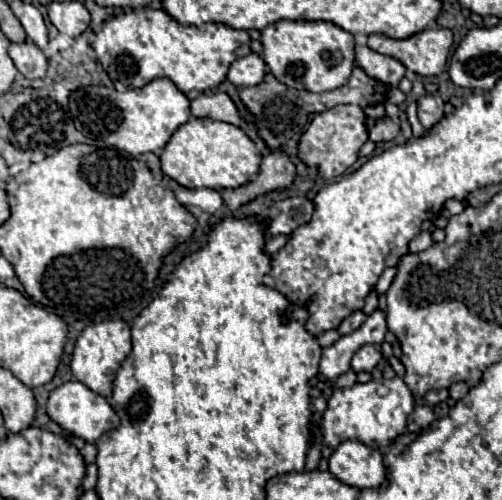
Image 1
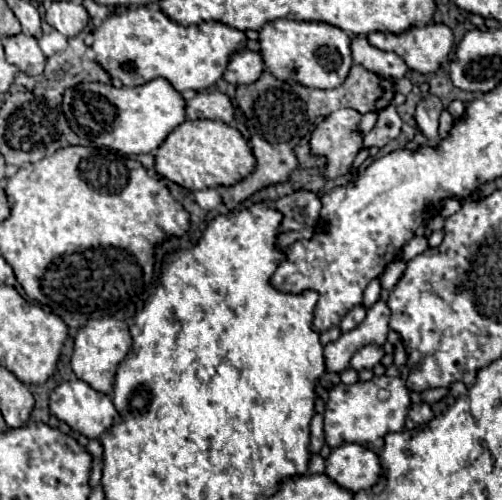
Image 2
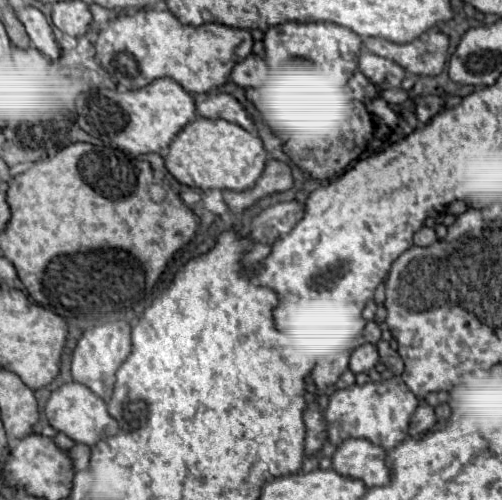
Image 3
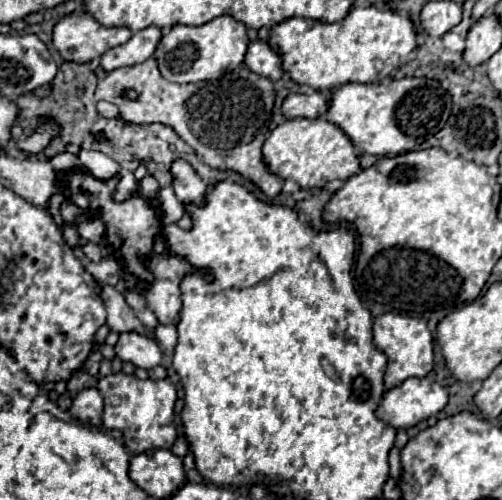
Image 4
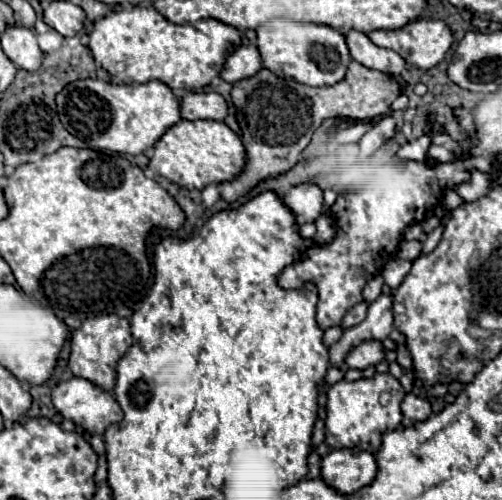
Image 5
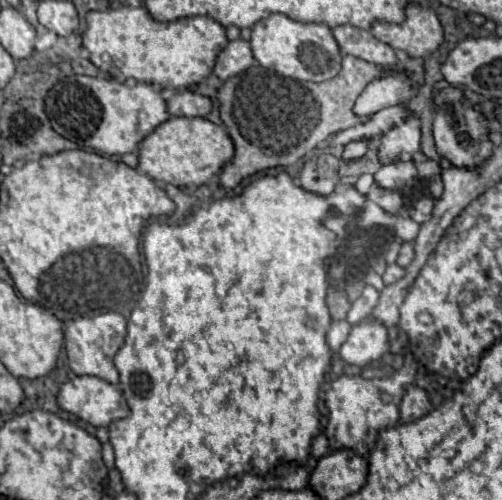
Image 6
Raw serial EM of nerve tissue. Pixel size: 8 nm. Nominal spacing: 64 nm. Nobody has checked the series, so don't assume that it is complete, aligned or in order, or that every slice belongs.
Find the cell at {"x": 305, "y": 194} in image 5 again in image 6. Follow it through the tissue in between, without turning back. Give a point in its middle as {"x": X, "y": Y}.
{"x": 319, "y": 176}

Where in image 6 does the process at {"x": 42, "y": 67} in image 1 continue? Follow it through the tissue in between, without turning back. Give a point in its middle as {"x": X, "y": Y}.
{"x": 16, "y": 34}

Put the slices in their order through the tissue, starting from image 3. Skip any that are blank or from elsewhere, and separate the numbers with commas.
3, 1, 2, 5, 4, 6

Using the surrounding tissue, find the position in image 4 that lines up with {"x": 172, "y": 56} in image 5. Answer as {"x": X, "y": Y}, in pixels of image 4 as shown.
{"x": 329, "y": 56}

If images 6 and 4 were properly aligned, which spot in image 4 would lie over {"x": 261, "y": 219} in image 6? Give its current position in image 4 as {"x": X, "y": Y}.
{"x": 240, "y": 219}

